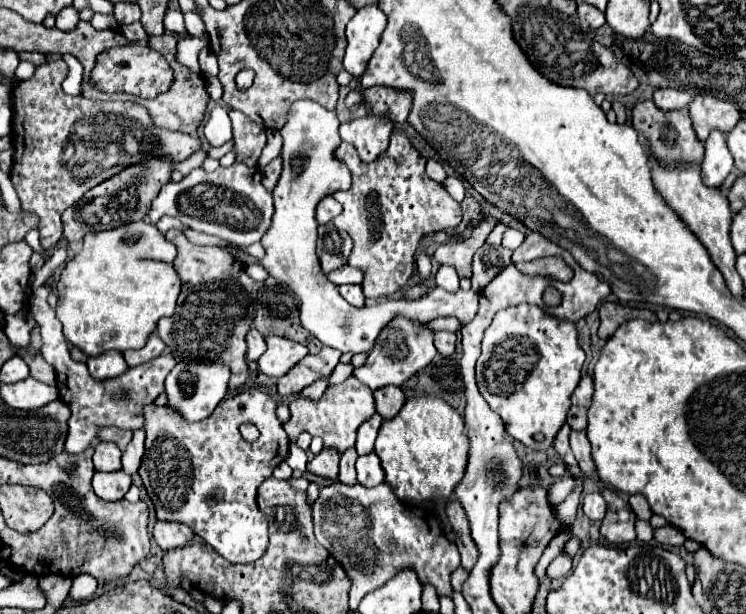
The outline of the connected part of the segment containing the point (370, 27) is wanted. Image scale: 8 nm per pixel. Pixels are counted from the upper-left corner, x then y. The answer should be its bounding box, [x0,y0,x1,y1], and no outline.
[343,6,387,78]

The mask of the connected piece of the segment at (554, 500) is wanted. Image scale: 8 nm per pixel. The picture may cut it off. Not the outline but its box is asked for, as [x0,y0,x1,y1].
[549,478,573,506]

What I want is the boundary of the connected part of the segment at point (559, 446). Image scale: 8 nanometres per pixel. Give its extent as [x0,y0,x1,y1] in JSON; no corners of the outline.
[553,424,577,466]

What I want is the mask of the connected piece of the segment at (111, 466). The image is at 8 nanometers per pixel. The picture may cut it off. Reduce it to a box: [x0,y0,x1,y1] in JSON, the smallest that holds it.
[93,442,121,472]

